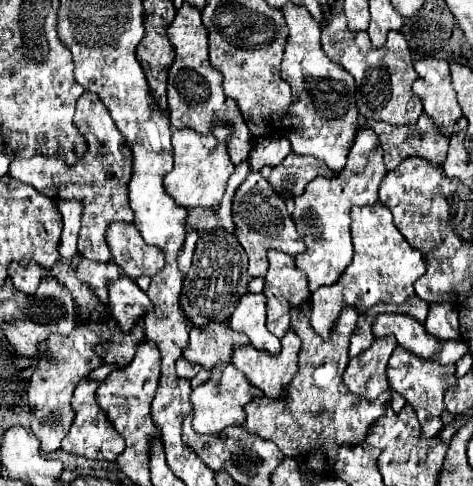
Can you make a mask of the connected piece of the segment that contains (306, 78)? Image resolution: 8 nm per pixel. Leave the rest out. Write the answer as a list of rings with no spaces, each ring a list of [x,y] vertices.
[[[285,4],[281,8],[289,38],[285,44],[281,78],[293,88],[293,102],[283,116],[281,132],[291,142],[293,154],[309,154],[325,162],[331,170],[343,170],[347,152],[353,144],[359,128],[359,112],[355,106],[355,80],[345,68],[325,56],[319,44],[321,26],[309,14],[307,8],[297,4]]]

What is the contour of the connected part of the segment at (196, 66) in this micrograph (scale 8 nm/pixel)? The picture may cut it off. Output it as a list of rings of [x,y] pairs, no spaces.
[[[183,4],[171,26],[167,28],[167,36],[175,48],[175,62],[169,68],[167,80],[167,98],[169,98],[169,118],[175,128],[193,128],[199,134],[211,134],[215,126],[227,126],[233,130],[229,144],[229,156],[233,164],[243,162],[251,152],[251,132],[245,124],[245,118],[233,98],[223,94],[221,74],[211,68],[207,56],[207,30],[201,24],[201,12],[191,4]]]

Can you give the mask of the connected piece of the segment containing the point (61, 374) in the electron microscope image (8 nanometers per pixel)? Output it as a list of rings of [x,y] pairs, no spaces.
[[[109,318],[109,324],[105,328],[97,328],[97,334],[93,336],[93,326],[77,326],[75,336],[59,336],[51,334],[45,342],[45,352],[41,352],[41,358],[37,362],[37,368],[31,376],[27,398],[31,406],[31,432],[41,440],[41,452],[55,452],[61,446],[61,440],[69,432],[69,426],[73,422],[73,408],[71,408],[71,396],[75,386],[89,376],[91,370],[99,368],[101,362],[93,352],[93,344],[99,344],[101,340],[109,338],[109,328],[113,328],[115,320]]]

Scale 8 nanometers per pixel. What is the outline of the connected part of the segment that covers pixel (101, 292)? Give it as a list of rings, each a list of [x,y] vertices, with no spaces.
[[[79,258],[77,264],[77,278],[91,284],[99,296],[99,300],[107,306],[107,280],[115,280],[121,276],[121,270],[117,268],[115,262],[93,262],[93,260],[85,260]]]

